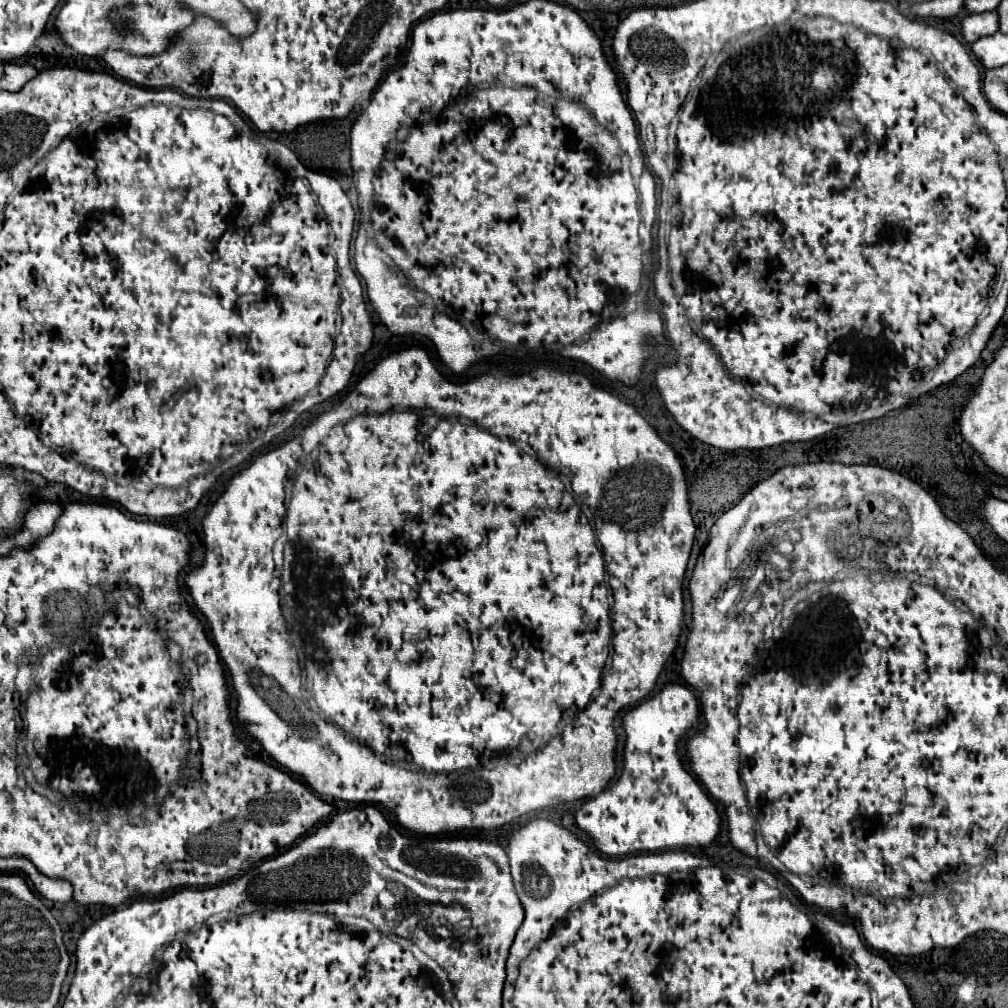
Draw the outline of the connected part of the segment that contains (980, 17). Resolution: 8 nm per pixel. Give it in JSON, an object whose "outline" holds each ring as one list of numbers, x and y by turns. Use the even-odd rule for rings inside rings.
{"outline":[[994,10,984,14,968,14,962,20,962,34,970,44,982,36,996,34,998,30,1000,30,1000,22,998,22,998,12]]}

